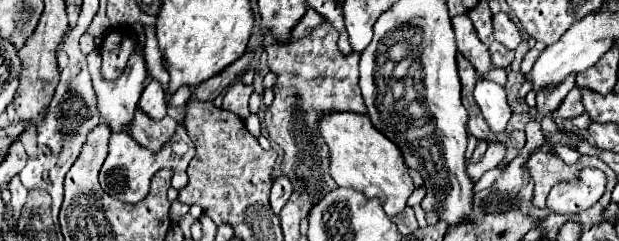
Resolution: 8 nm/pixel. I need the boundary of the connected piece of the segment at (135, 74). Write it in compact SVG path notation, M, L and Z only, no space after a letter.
M95 49L86 56L92 84L94 84L94 90L96 90L96 96L98 96L98 110L100 110L102 118L108 122L108 126L110 126L112 132L126 132L128 134L128 126L132 124L132 114L134 114L138 98L142 94L142 82L144 82L144 76L146 76L144 58L138 56L138 54L134 54L130 60L132 62L128 62L124 74L118 80L108 82L108 80L104 80L101 76L100 66L102 59L100 52Z

